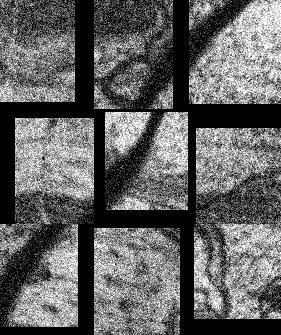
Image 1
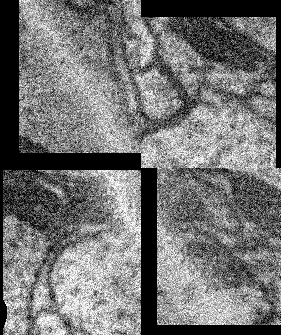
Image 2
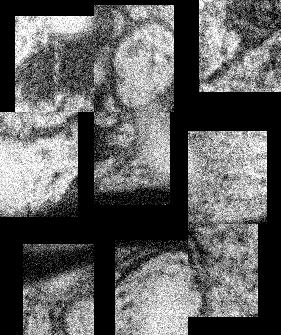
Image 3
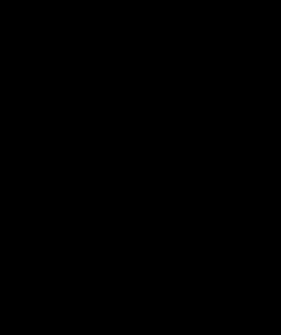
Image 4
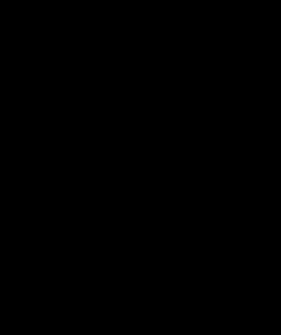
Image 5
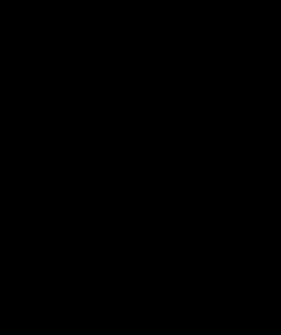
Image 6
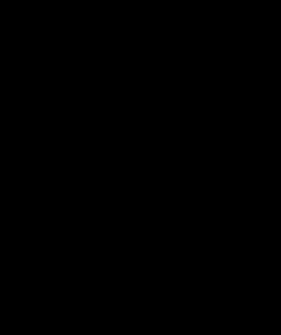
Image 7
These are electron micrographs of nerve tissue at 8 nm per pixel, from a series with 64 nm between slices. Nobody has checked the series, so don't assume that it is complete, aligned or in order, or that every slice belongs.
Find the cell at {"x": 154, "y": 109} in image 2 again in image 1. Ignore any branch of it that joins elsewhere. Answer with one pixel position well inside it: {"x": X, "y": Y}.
{"x": 131, "y": 83}

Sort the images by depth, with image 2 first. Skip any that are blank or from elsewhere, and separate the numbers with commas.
2, 1, 3

